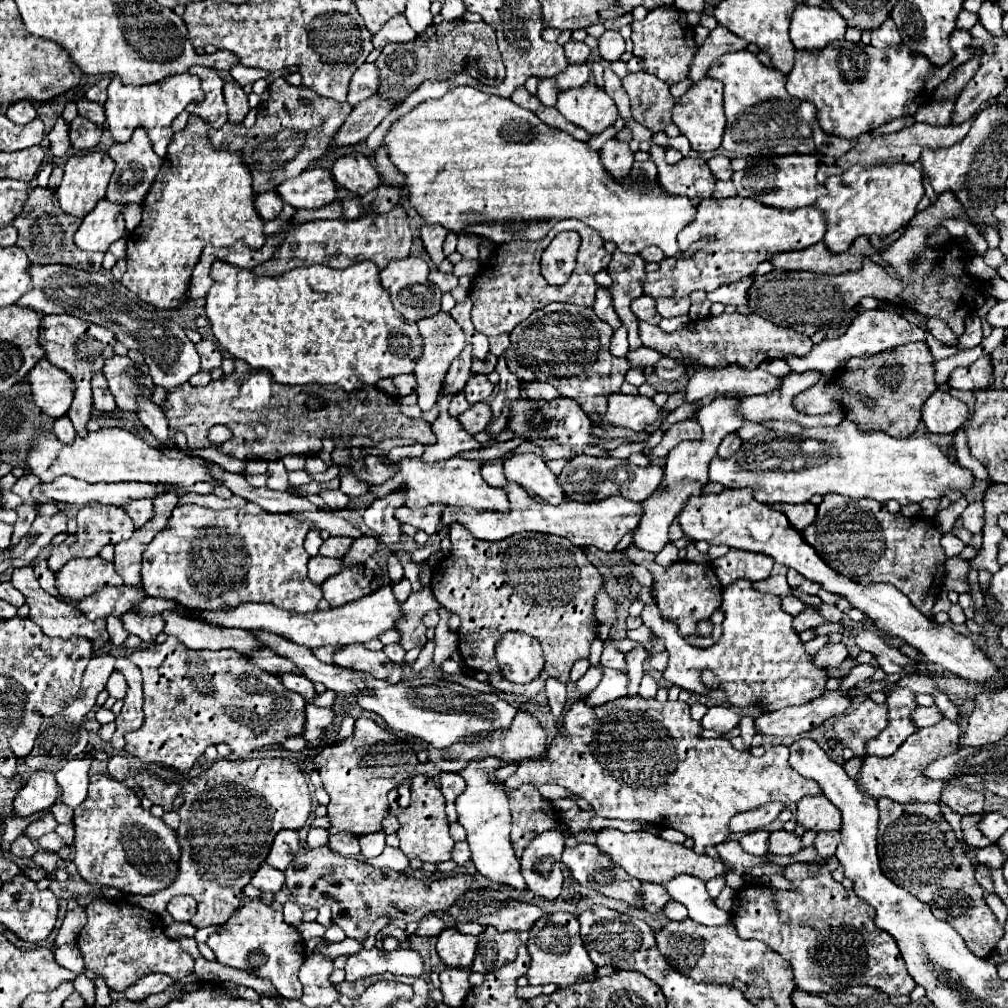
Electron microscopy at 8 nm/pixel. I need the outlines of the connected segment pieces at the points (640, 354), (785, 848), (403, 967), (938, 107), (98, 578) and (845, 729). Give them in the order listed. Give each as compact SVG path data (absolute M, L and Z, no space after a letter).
M641 346L639 349L635 349L635 351L629 351L627 359L629 359L631 367L653 367L659 359L663 359L663 355L655 353L653 349Z
M773 831L769 835L769 853L773 855L793 855L801 851L801 837L797 833L787 833L787 831Z
M361 949L357 955L351 955L345 965L345 981L357 981L377 973L393 975L423 975L423 957L415 949L397 949L397 951L379 951L379 949Z
M931 101L927 105L921 105L915 113L915 119L927 125L949 125L951 123L951 115L953 115L953 105L955 101Z
M101 557L73 559L57 571L57 591L65 599L79 601L107 585L123 585L123 579L115 573L111 561Z
M865 699L841 715L833 729L845 747L849 747L857 757L863 757L867 741L877 737L885 727L887 705L877 705L871 699Z

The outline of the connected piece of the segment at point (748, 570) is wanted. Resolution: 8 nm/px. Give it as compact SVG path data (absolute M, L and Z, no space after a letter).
M730 548L727 555L715 559L715 573L722 586L726 587L737 579L751 579L761 581L771 575L773 559L761 553L747 553L747 551Z

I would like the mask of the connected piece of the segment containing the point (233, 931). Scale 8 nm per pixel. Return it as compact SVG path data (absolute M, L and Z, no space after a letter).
M253 899L239 907L231 915L229 923L225 923L225 927L209 935L207 945L213 949L221 965L243 969L253 973L255 977L271 981L275 991L285 999L301 999L303 985L297 977L297 971L305 959L303 937L295 927L283 921L283 913L273 911L259 899Z

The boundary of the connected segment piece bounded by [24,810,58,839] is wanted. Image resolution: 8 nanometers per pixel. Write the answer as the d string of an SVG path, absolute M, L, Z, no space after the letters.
M49 810L49 813L45 817L29 824L24 831L24 835L30 839L39 839L39 837L54 831L57 825L57 821L53 817L51 810Z

